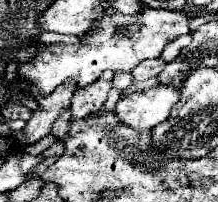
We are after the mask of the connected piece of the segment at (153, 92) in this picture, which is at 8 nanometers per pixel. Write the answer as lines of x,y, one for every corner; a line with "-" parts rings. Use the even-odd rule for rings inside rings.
155,86
121,98
115,104
113,114
121,124
143,132
165,122
177,100
179,92
173,90
173,86

